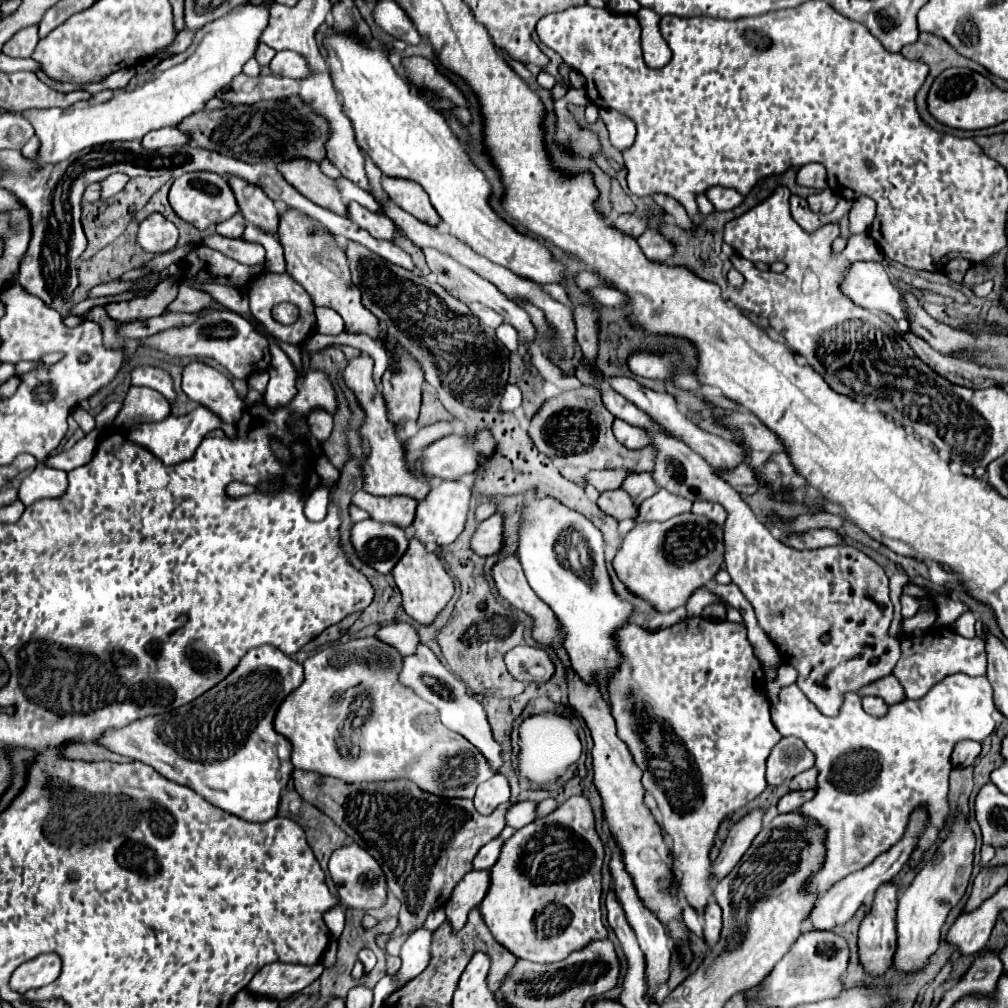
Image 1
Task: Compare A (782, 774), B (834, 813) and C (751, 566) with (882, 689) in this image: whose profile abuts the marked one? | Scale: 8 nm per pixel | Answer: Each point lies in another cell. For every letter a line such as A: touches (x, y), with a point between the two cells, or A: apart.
A: apart
B: touches (897, 702)
C: touches (873, 681)

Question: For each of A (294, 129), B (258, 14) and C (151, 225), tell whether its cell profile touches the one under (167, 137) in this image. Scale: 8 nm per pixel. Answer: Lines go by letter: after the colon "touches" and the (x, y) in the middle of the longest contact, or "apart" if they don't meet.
A: touches (184, 133)
B: touches (157, 128)
C: apart

